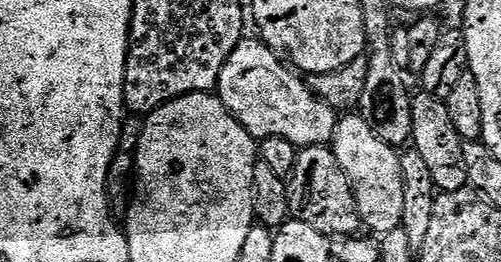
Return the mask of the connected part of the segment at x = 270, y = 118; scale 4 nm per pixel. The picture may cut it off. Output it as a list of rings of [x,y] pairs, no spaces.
[[[245,40],[222,67],[218,96],[233,119],[254,138],[277,137],[297,147],[327,146],[336,130],[338,114],[299,79],[263,41]]]

